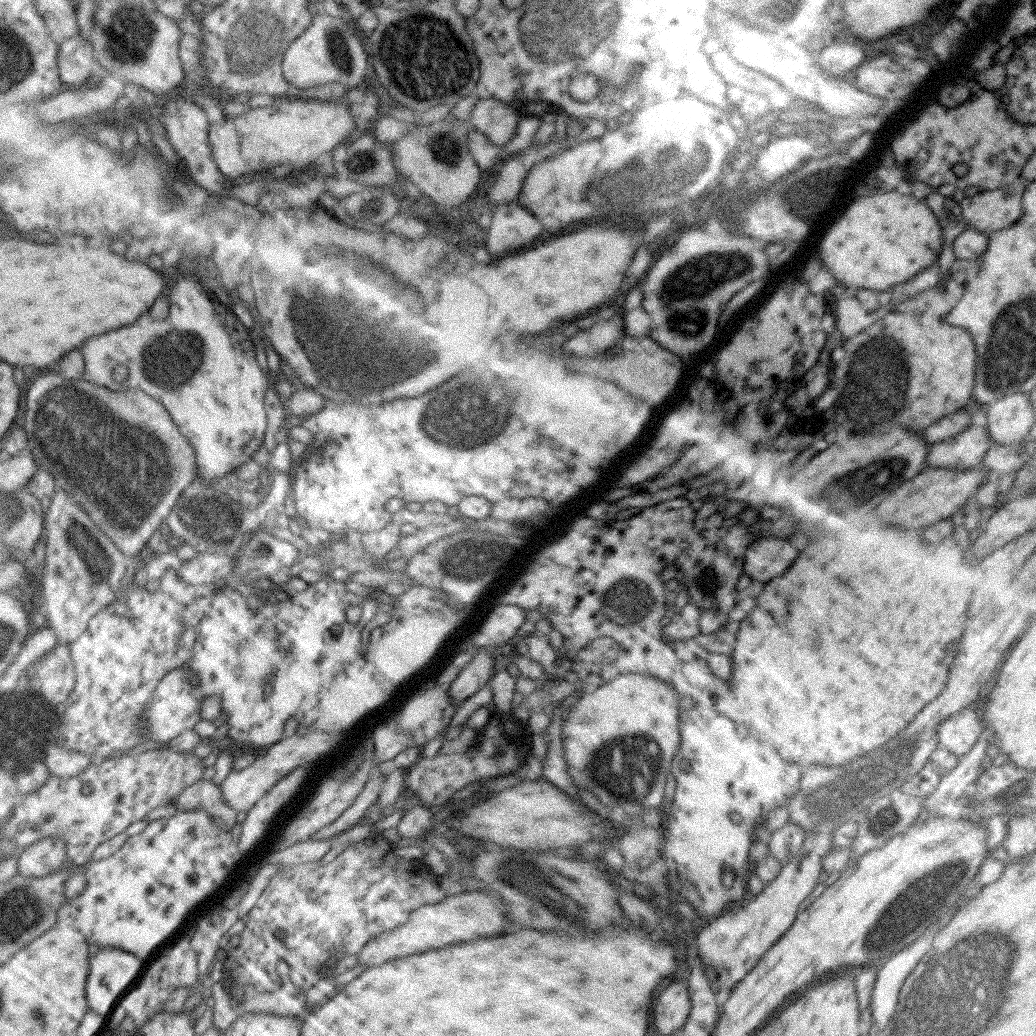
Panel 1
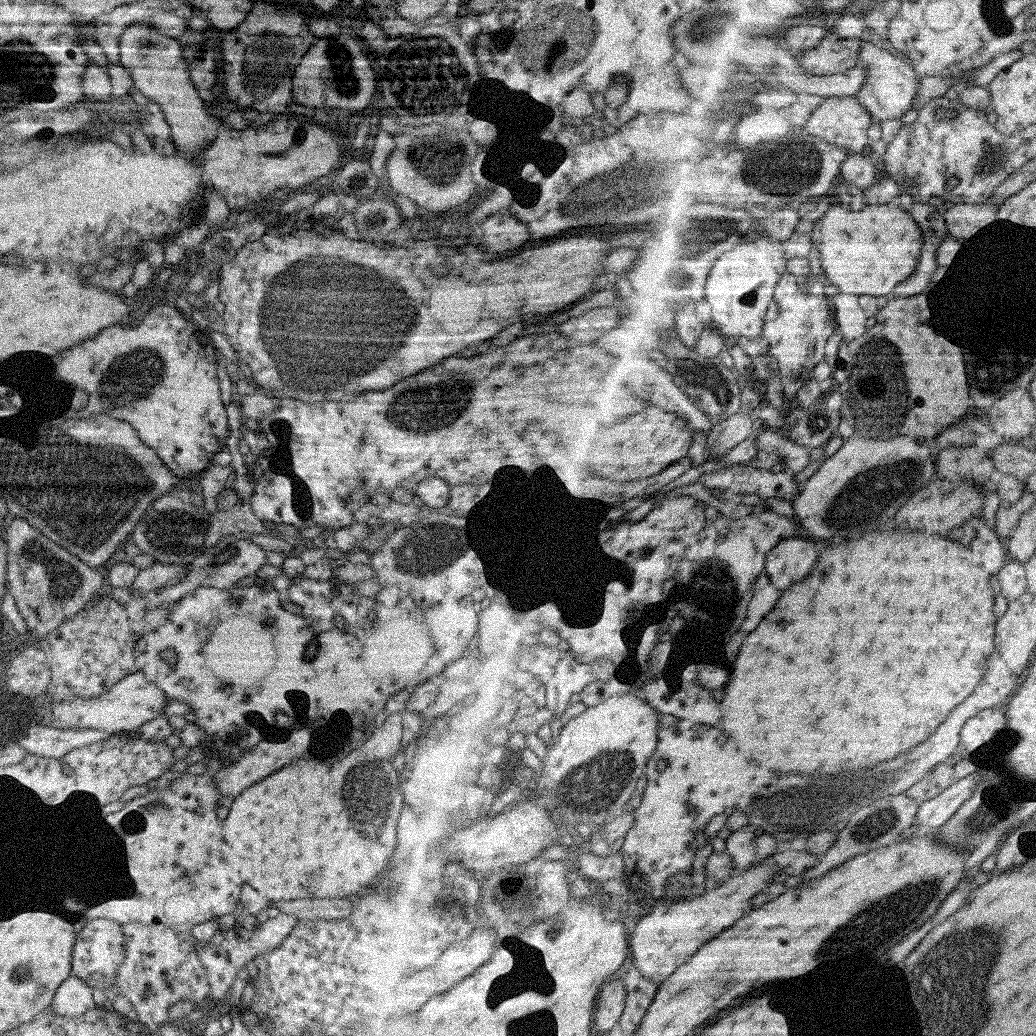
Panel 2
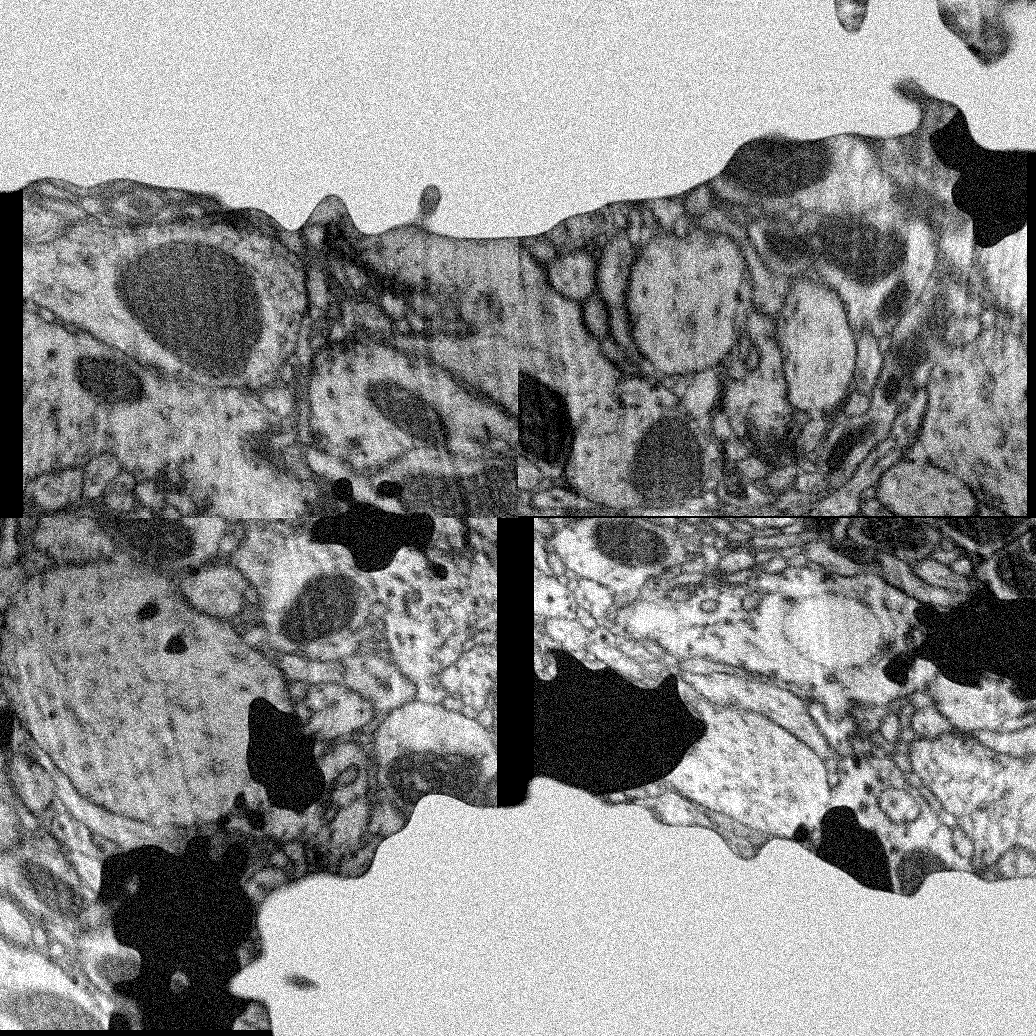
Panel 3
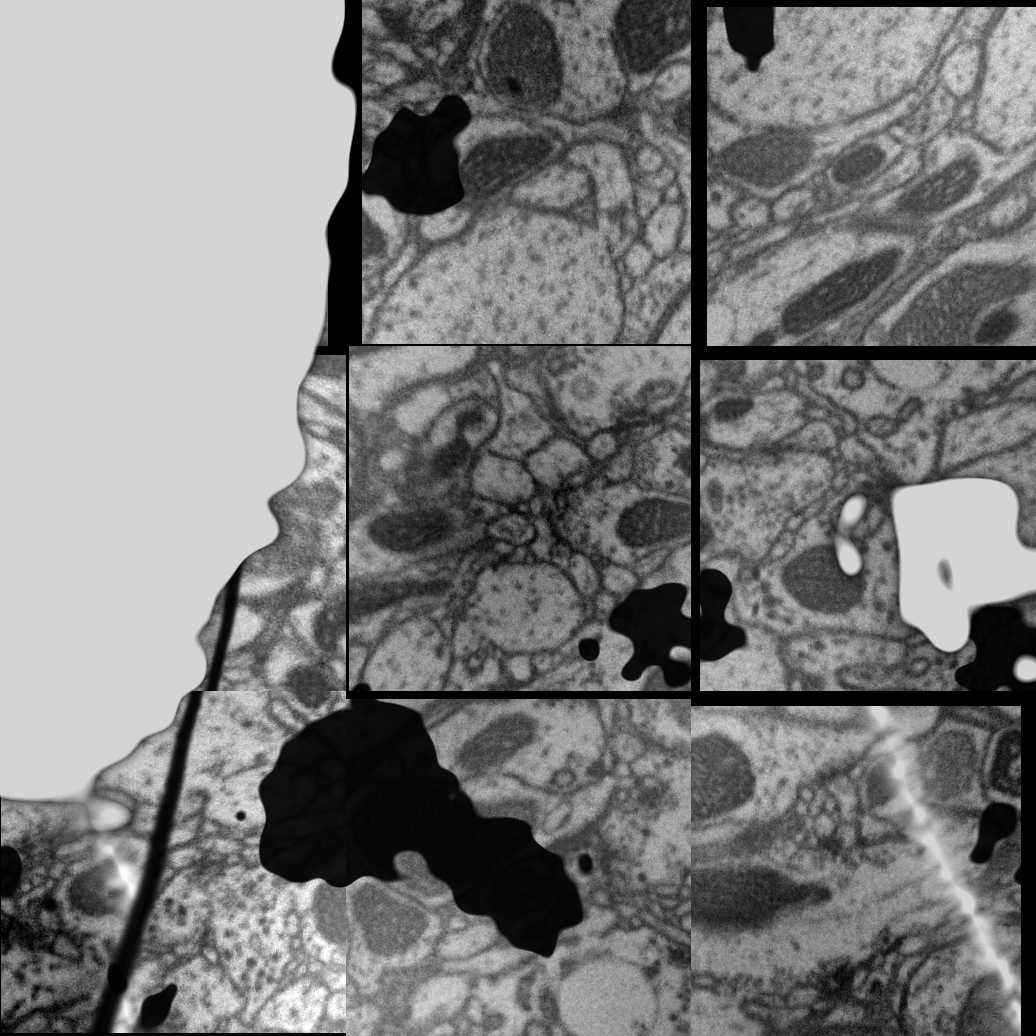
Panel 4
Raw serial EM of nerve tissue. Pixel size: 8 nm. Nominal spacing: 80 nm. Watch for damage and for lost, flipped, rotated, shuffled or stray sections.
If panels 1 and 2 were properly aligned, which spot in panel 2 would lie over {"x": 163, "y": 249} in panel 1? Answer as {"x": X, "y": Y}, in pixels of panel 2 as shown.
{"x": 137, "y": 263}

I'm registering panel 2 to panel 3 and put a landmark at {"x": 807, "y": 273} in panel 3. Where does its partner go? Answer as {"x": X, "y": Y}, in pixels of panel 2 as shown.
{"x": 746, "y": 244}

